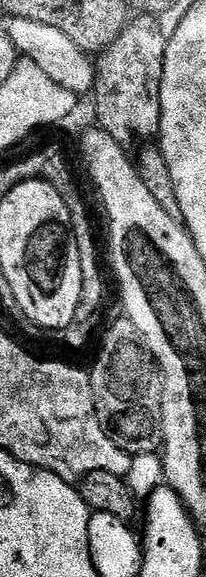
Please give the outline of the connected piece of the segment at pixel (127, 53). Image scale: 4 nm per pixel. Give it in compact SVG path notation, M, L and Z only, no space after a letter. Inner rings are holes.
M137 17L126 23L119 37L115 37L115 41L100 52L96 60L92 90L92 94L97 95L96 126L108 133L117 143L128 145L136 139L153 141L161 134L161 78L166 42L157 29L156 18Z

